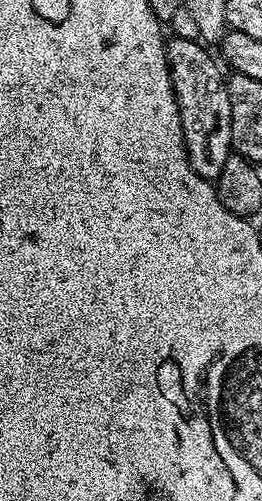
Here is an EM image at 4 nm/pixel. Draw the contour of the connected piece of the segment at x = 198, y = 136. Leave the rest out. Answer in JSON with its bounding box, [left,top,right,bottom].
[165,37,233,180]

